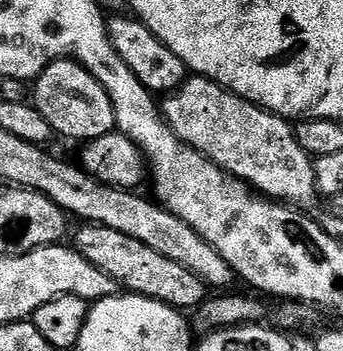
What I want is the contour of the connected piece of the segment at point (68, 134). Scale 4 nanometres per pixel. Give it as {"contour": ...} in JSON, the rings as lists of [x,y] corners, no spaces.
{"contour":[[[61,60],[52,62],[40,73],[40,77],[35,79],[36,99],[34,105],[36,109],[46,116],[50,128],[57,135],[64,138],[77,138],[80,144],[93,142],[98,136],[106,136],[116,130],[116,113],[114,104],[98,84],[98,80],[86,67],[81,66],[75,60]]]}

